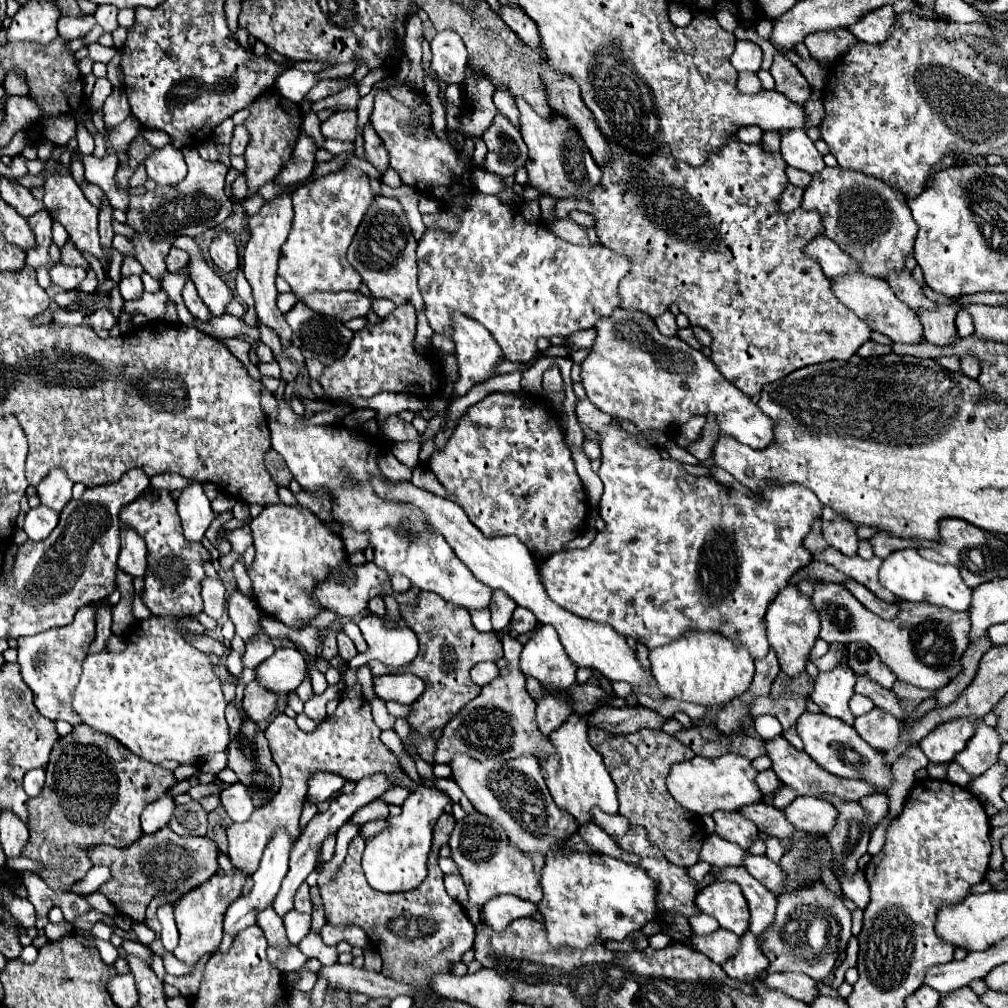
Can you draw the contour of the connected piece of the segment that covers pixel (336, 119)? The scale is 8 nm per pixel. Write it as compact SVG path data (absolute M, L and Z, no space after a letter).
M336 111L330 119L322 123L322 135L338 141L356 141L358 135L358 115L356 111Z

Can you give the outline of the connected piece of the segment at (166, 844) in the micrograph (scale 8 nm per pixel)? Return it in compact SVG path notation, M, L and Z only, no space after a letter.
M168 827L160 829L154 835L142 835L140 841L126 849L110 845L86 849L94 865L106 865L112 869L112 879L104 883L98 891L106 895L122 915L134 921L144 921L146 907L154 897L168 895L176 901L190 889L208 881L218 871L220 853L216 843L212 843L208 837L182 837Z

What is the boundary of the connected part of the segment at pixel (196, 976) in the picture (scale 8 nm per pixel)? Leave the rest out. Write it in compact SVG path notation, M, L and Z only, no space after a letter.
M204 955L204 957L198 961L198 967L196 967L190 975L184 975L184 977L174 977L174 975L168 975L168 973L166 973L164 983L170 983L170 985L178 987L178 989L180 989L180 993L182 993L184 997L192 997L192 995L198 991L200 977L202 977L202 969L204 969L204 965L206 965L208 957L210 957L210 955Z

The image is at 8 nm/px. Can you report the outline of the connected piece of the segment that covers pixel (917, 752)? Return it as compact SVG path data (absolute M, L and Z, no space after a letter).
M910 745L909 750L892 765L894 783L888 795L890 799L887 817L896 818L904 807L907 796L915 784L915 772L926 768L929 760L919 745Z

